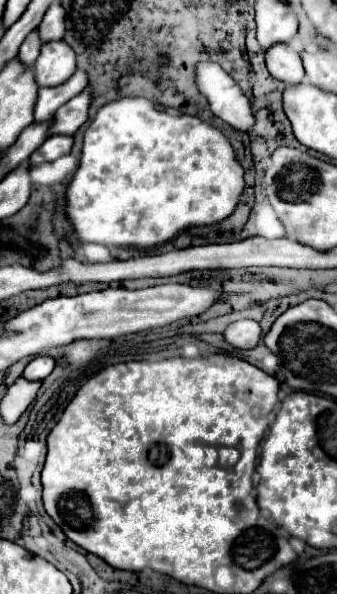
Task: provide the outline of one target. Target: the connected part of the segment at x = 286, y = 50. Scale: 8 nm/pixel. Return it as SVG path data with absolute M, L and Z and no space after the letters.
M273 44L265 52L265 62L271 76L285 84L297 84L305 78L301 56L289 44Z

